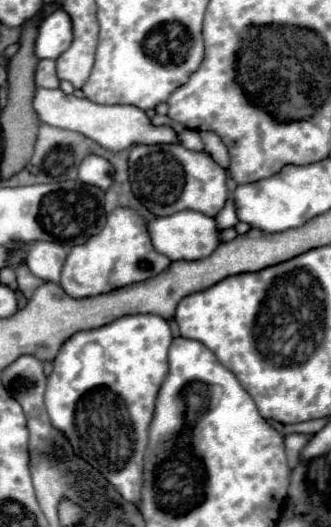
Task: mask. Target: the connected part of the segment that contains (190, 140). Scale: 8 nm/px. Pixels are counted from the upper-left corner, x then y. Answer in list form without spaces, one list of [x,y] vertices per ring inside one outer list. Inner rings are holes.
[[[185,129],[185,131],[179,133],[179,137],[181,137],[181,143],[183,143],[187,149],[203,151],[203,153],[205,153],[205,147],[203,147],[203,143],[199,141],[199,133],[197,133],[197,131],[193,131],[193,129]]]

